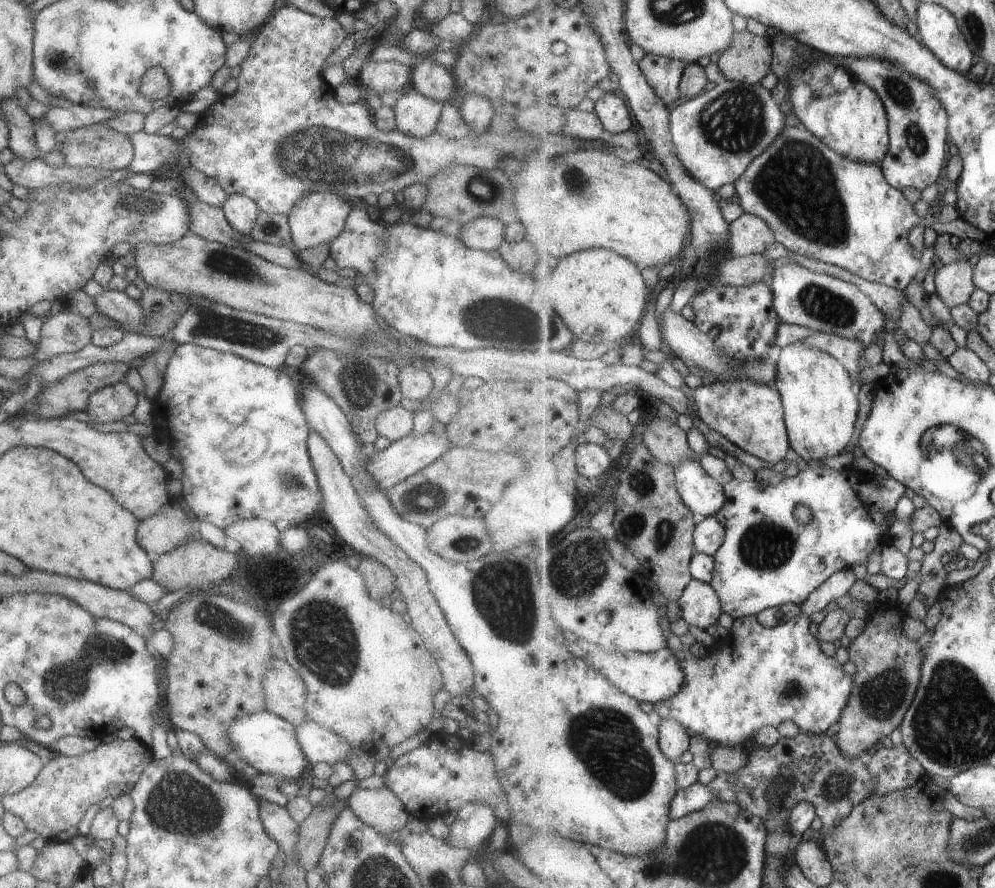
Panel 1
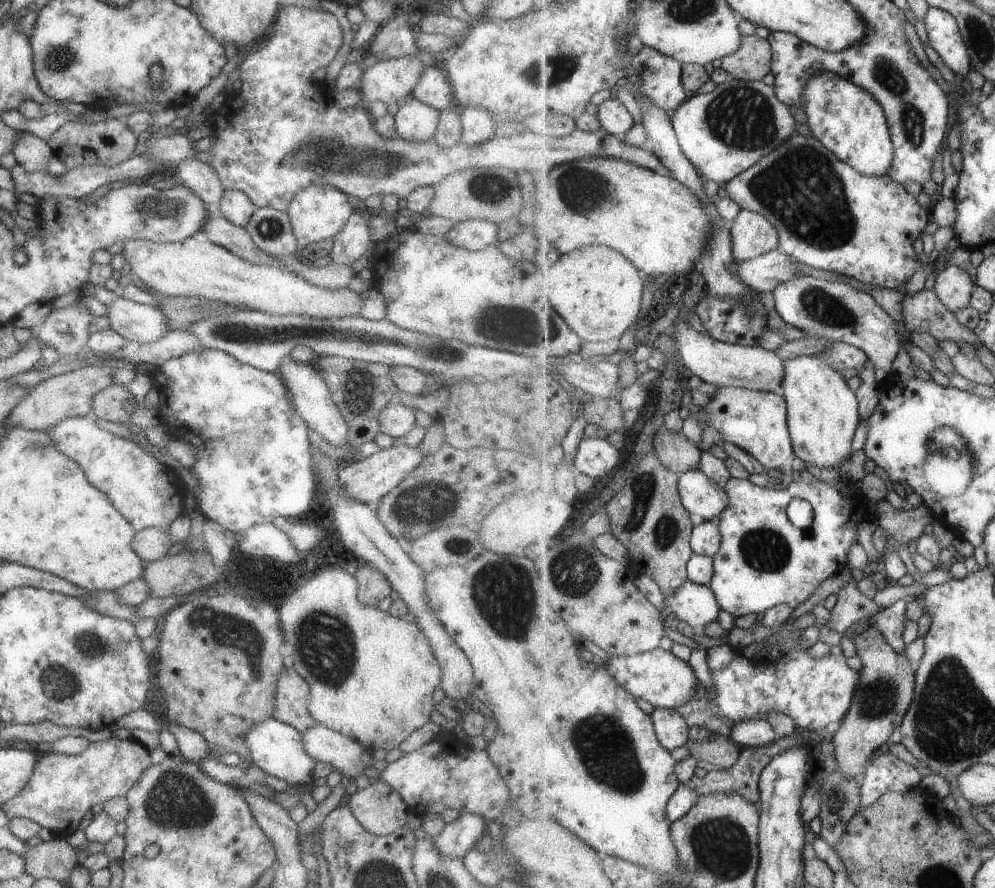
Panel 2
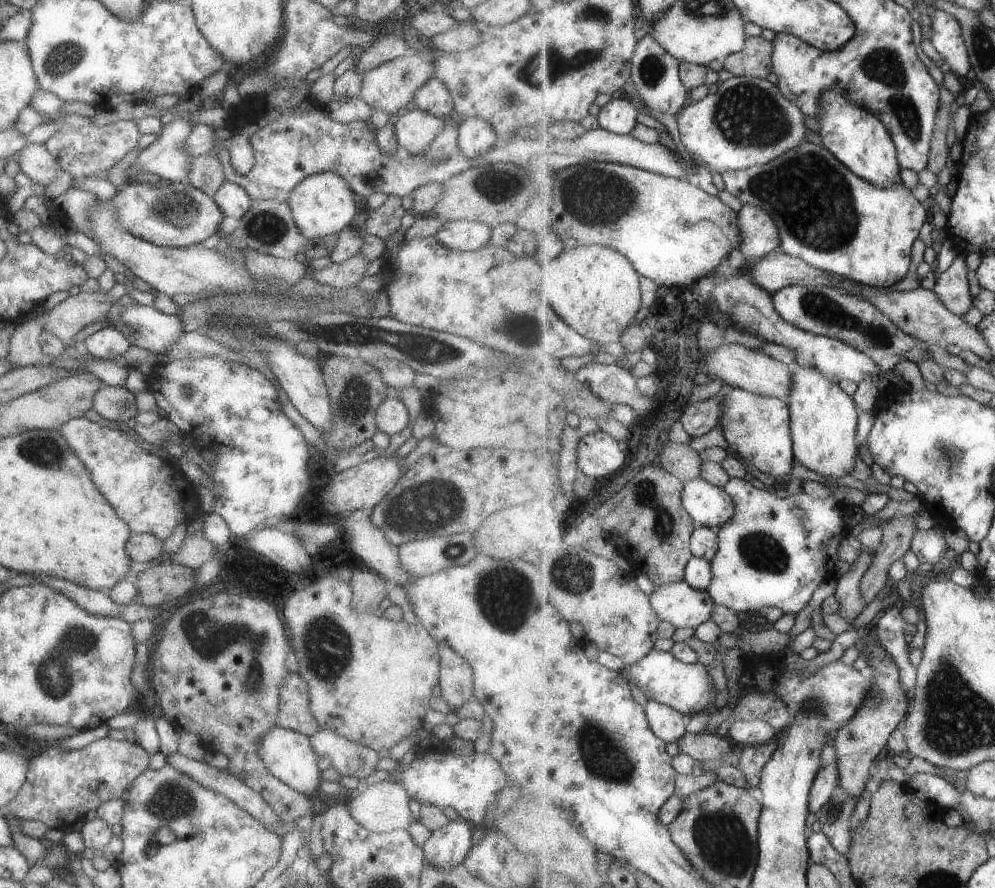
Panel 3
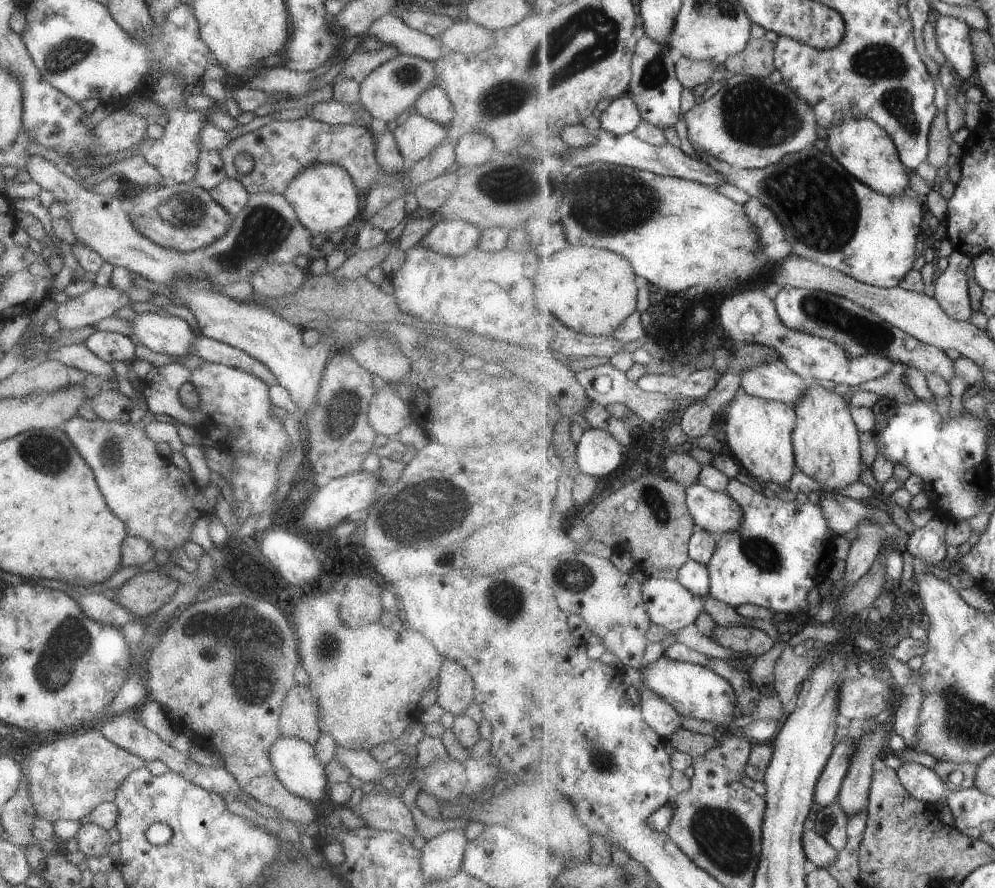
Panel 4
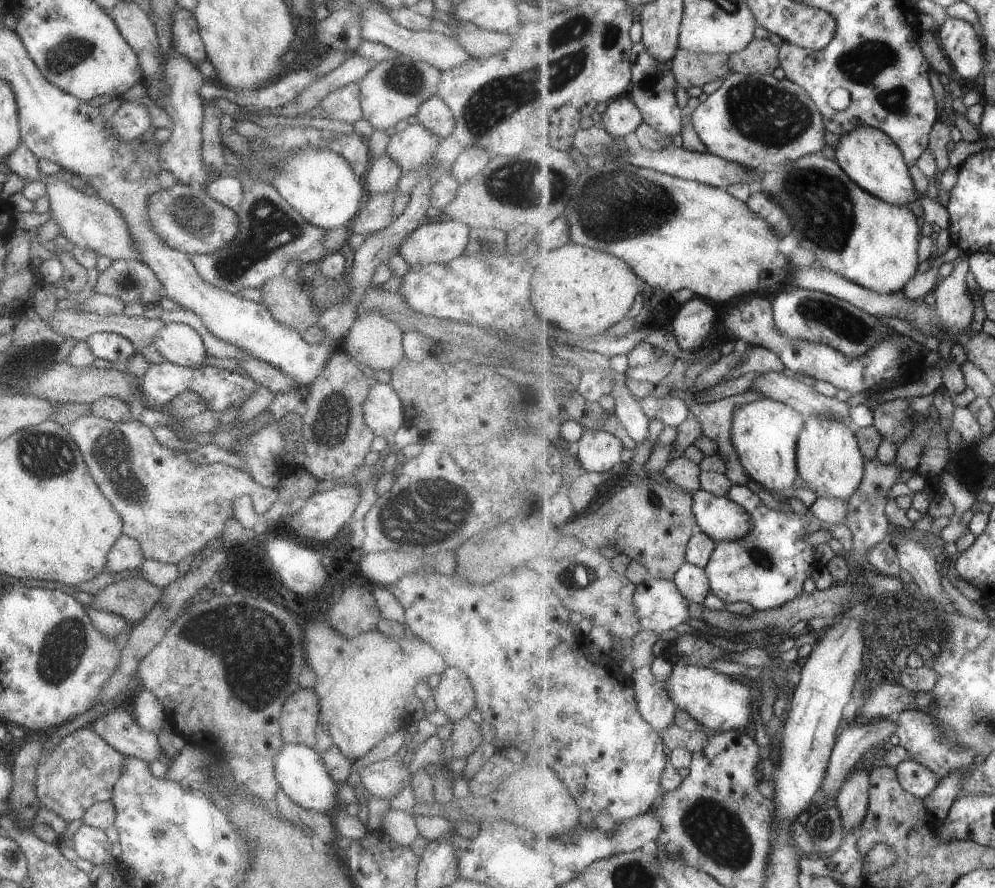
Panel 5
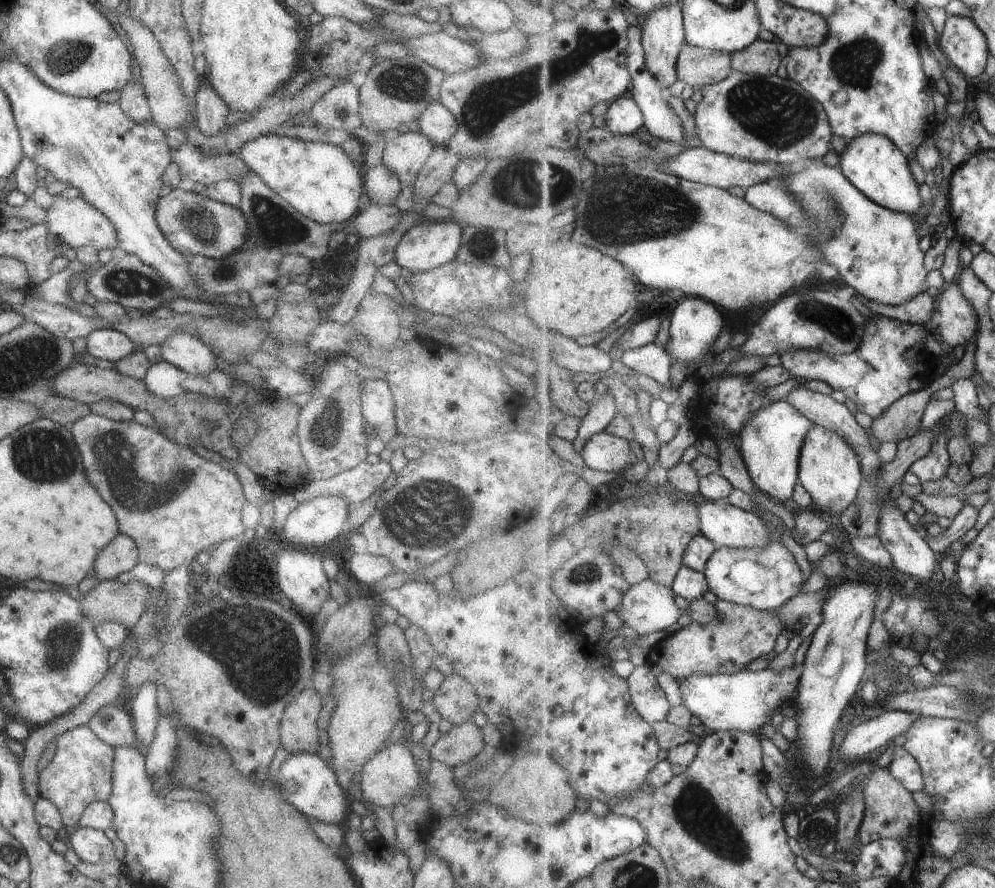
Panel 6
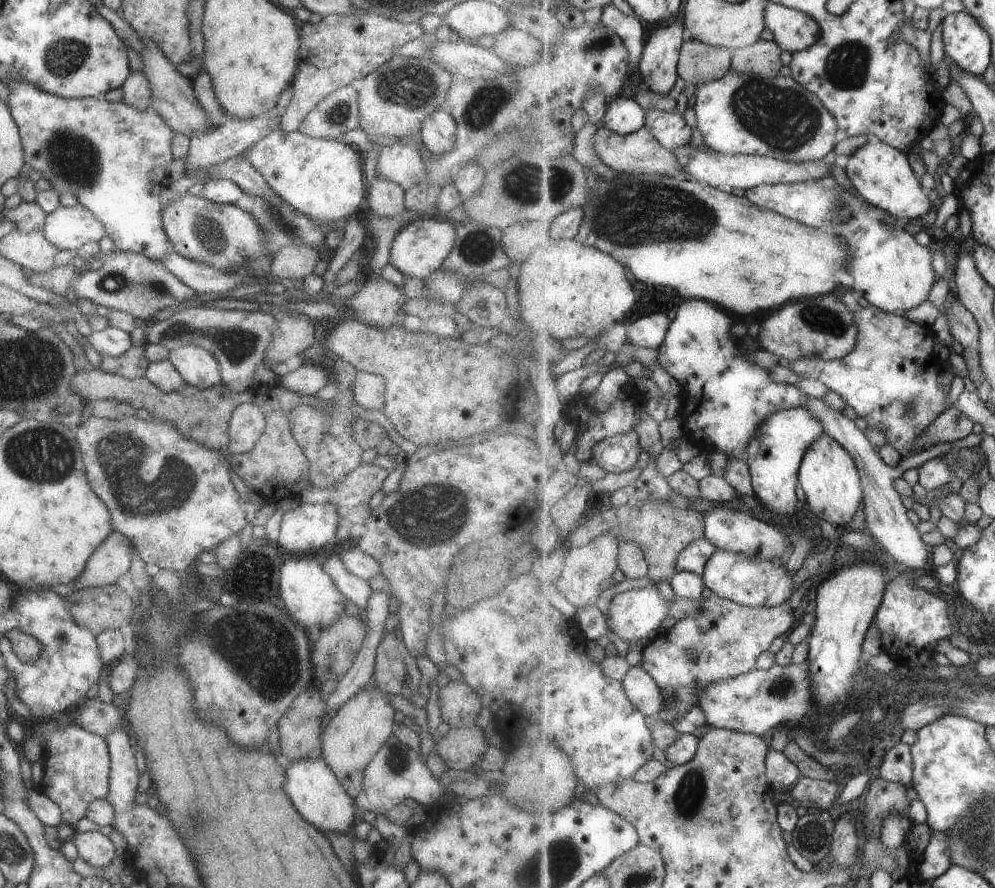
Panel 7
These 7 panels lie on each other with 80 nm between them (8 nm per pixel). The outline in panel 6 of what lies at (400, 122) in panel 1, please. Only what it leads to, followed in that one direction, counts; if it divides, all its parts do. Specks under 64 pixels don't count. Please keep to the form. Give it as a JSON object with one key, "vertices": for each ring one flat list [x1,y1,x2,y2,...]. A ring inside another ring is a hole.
{"vertices":[[419,132,399,133,384,144,380,162,406,187,414,181,432,148,428,138]]}

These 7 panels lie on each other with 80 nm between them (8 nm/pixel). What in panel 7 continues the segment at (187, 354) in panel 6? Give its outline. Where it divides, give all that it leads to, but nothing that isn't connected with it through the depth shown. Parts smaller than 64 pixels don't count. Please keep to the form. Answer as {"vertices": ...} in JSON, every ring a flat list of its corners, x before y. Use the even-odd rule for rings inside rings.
{"vertices":[[185,344,181,348,173,348,167,352,166,360,181,374,187,385,197,389,222,385,213,354,199,346]]}

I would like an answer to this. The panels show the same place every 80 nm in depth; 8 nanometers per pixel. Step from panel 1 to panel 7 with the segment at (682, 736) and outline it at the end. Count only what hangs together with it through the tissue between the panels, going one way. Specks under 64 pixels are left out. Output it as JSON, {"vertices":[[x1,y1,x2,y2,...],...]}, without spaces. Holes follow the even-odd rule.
{"vertices":[[641,664,631,668,622,682,629,700,647,719,656,717,659,711,665,710,665,698,661,688]]}

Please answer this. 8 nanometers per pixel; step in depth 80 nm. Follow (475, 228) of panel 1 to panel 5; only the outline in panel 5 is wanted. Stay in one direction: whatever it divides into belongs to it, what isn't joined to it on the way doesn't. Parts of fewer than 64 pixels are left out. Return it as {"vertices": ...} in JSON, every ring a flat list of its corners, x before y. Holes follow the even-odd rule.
{"vertices":[[452,219,421,224,404,237,397,252,407,265,415,262,419,262,419,264,445,264,445,262,450,262,453,258,462,255,467,240,469,240,469,230,469,226]]}

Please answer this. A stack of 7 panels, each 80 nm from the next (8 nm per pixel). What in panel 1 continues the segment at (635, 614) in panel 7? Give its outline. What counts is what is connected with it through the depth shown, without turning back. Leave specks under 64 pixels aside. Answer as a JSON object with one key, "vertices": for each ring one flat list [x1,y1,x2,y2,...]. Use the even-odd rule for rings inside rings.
{"vertices":[[696,579,692,580,678,602,682,619,703,630,718,622,724,613,717,590,711,584]]}

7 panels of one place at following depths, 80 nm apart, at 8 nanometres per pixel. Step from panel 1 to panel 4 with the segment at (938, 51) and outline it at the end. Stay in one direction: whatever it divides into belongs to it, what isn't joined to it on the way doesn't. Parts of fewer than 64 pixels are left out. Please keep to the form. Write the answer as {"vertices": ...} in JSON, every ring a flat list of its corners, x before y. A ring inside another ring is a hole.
{"vertices":[[940,15,935,22,937,44,948,61,952,73,963,79,976,75,976,55,973,54,971,26,963,20]]}

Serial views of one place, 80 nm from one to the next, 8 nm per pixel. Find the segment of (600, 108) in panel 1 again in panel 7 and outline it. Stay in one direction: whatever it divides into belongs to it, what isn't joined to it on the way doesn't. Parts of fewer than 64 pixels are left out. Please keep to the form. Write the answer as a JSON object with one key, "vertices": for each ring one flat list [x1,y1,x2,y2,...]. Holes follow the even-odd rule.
{"vertices":[[620,95,603,118,606,128,621,135,629,135,646,126,646,110,632,97]]}

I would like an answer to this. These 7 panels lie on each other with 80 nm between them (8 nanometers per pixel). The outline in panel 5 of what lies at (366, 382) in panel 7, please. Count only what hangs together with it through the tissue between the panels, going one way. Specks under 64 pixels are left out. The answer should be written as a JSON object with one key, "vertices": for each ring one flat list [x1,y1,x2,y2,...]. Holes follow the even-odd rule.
{"vertices":[[375,382,369,388,361,409,363,421,375,437,390,441,405,424,401,400,389,384]]}

